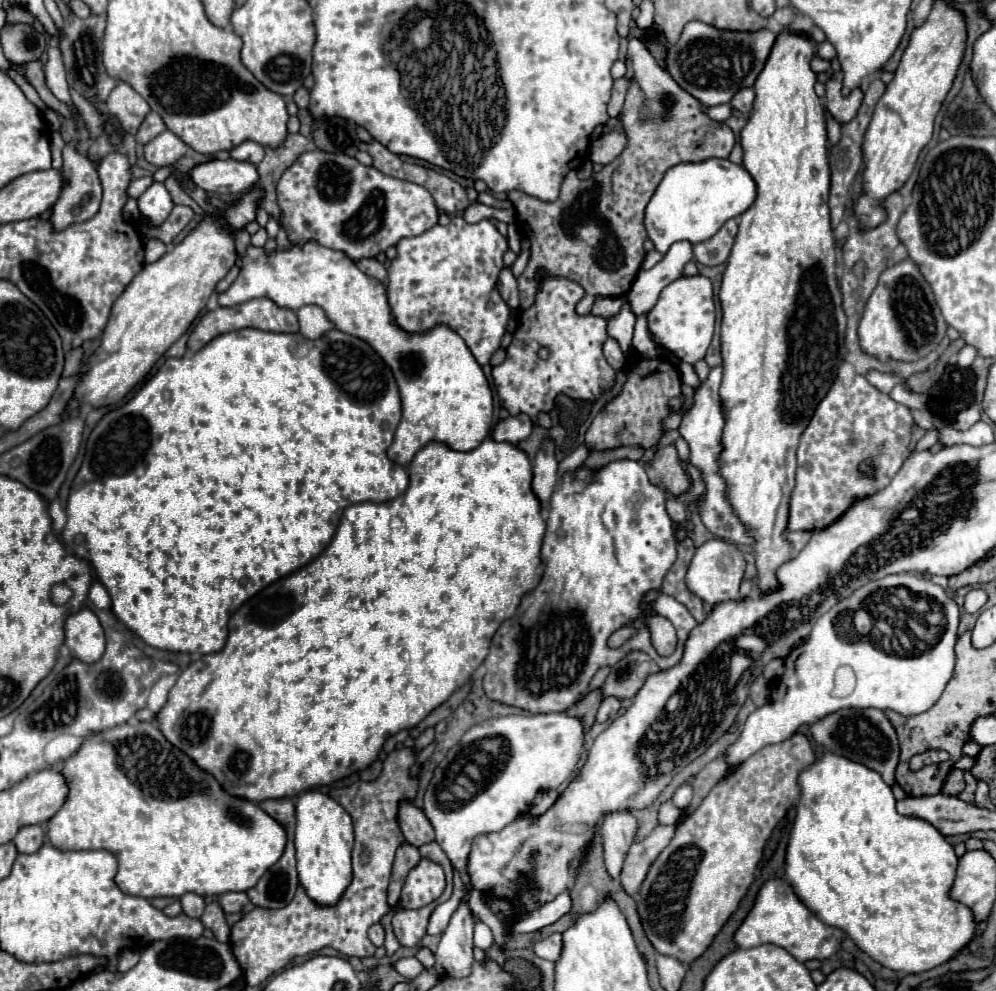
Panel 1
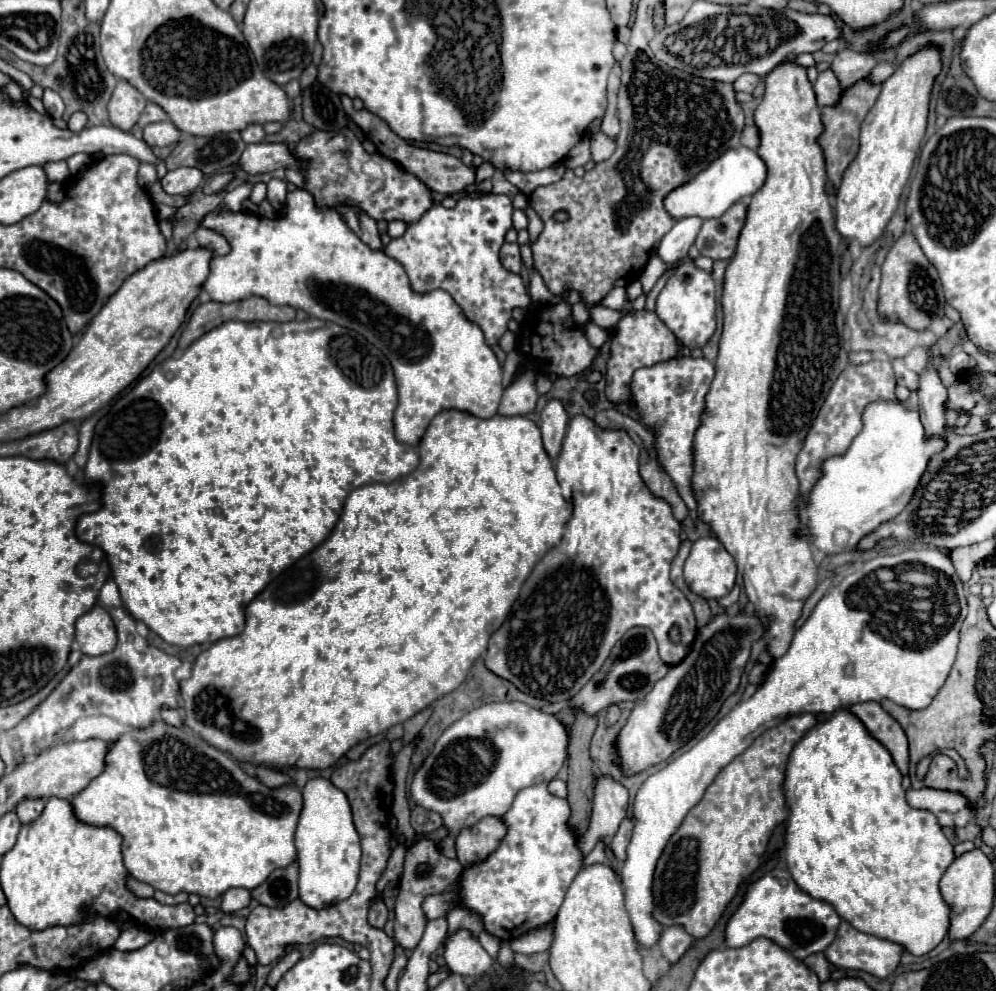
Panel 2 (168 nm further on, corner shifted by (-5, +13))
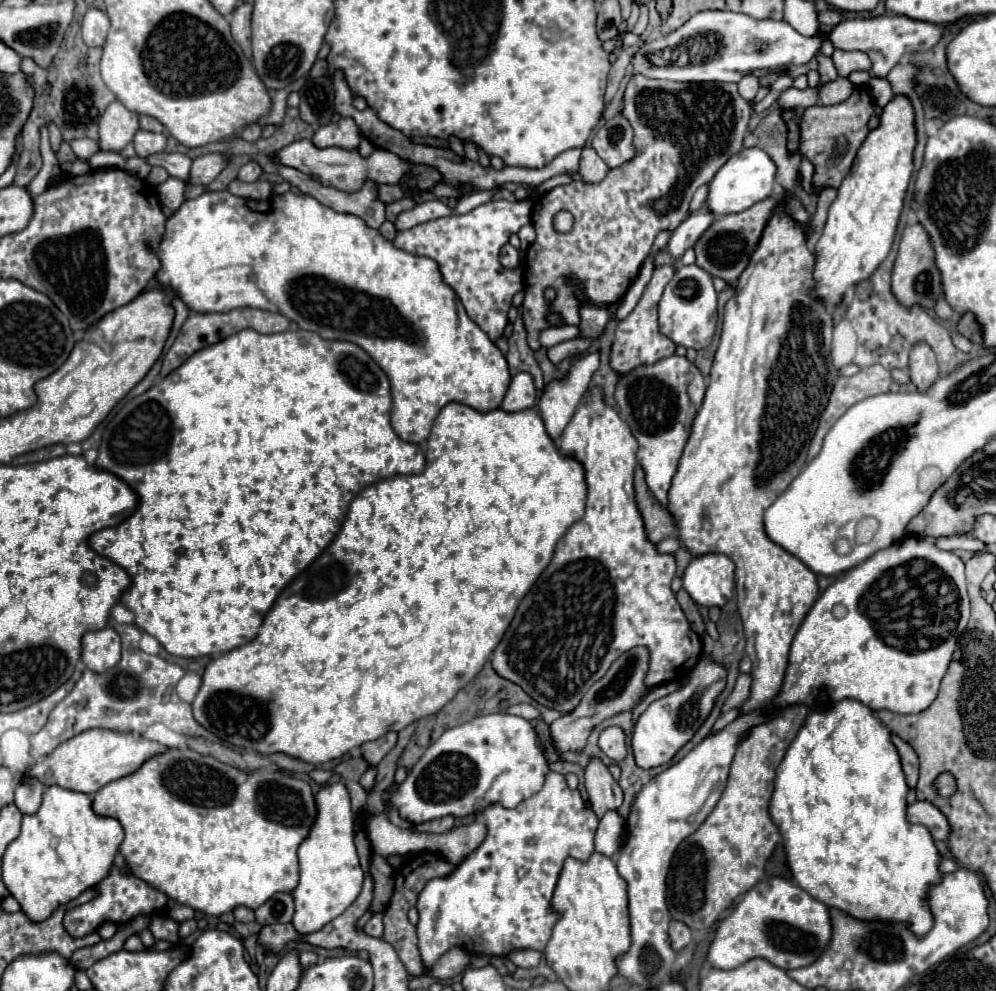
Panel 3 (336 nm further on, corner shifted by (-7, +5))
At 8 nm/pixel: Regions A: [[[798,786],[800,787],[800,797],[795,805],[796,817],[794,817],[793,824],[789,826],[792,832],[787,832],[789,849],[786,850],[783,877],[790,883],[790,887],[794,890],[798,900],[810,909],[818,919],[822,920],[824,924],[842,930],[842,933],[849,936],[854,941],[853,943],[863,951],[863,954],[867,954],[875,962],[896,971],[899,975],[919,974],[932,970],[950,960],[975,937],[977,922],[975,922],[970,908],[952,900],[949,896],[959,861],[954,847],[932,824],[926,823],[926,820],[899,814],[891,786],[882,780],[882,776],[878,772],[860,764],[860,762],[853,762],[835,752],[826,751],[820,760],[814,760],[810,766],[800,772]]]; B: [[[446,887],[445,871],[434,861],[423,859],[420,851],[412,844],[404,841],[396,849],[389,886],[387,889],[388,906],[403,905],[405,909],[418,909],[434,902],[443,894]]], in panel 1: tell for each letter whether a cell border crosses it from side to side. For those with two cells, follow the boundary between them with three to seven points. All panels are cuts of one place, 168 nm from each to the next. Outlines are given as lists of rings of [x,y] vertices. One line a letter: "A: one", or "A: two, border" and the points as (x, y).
A: one
B: two, border (422, 858), (405, 877), (401, 887), (400, 902)

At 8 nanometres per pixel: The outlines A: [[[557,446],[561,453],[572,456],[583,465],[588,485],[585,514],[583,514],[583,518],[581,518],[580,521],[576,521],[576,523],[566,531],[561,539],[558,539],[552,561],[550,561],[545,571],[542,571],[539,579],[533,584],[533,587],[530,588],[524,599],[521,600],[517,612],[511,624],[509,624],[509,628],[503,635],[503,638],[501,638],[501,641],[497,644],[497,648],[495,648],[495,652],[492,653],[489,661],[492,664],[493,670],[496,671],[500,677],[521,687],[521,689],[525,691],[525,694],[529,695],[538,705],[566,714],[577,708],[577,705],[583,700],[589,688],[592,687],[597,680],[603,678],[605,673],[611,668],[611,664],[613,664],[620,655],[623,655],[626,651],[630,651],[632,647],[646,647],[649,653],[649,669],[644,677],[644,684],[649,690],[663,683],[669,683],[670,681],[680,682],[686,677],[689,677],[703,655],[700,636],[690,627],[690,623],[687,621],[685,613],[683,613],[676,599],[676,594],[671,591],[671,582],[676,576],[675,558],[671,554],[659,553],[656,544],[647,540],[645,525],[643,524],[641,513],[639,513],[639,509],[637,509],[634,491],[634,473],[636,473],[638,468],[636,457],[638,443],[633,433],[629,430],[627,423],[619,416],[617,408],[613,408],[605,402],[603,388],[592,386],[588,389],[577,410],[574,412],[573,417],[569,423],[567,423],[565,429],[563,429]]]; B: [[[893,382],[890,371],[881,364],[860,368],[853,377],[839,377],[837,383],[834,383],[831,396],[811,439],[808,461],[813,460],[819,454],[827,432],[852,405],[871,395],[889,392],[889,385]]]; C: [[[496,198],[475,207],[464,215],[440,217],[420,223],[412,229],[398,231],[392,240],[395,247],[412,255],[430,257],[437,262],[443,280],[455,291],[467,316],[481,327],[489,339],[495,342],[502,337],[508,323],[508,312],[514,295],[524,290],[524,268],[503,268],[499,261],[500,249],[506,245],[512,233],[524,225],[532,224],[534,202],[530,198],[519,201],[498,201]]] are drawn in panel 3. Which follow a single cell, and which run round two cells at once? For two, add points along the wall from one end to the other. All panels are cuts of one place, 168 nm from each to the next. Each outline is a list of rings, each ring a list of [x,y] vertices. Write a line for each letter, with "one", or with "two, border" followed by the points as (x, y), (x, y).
A: one
B: one
C: one

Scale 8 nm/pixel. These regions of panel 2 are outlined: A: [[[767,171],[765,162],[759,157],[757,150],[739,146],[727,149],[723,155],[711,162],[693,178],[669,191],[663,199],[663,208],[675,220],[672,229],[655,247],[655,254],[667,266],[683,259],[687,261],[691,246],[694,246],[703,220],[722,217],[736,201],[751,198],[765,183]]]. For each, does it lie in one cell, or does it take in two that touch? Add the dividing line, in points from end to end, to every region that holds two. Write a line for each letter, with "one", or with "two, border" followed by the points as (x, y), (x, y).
A: two, border (675, 220), (686, 216), (698, 216), (702, 220)

